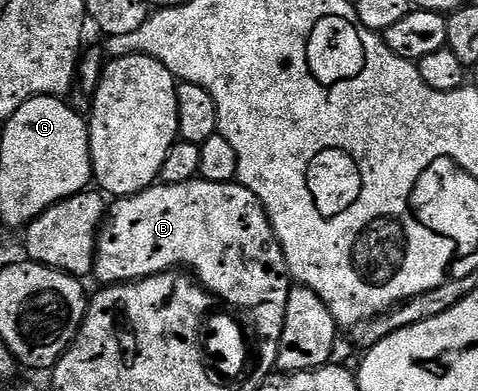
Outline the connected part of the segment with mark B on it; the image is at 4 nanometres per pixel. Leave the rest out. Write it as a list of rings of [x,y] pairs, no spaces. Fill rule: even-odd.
[[[204,179],[189,180],[180,186],[168,186],[161,182],[155,183],[152,188],[145,188],[142,192],[137,192],[134,196],[124,196],[115,199],[109,205],[108,211],[103,219],[101,229],[98,233],[98,245],[94,250],[94,270],[92,273],[93,279],[98,279],[97,282],[102,286],[111,284],[121,284],[132,280],[141,280],[147,272],[158,271],[164,268],[167,264],[178,263],[194,264],[198,268],[198,272],[202,273],[202,279],[209,284],[214,291],[222,292],[227,299],[234,300],[237,304],[246,304],[246,307],[254,309],[254,314],[258,320],[258,327],[261,329],[262,335],[266,336],[265,344],[263,344],[263,368],[271,373],[275,371],[278,362],[278,343],[280,342],[280,334],[284,330],[284,310],[288,310],[288,294],[292,287],[292,277],[290,267],[286,265],[284,258],[284,250],[280,246],[280,242],[274,237],[274,227],[271,226],[269,218],[266,216],[264,206],[256,198],[256,194],[252,194],[252,190],[248,190],[237,182],[233,184],[221,184],[220,182],[208,182]]]

